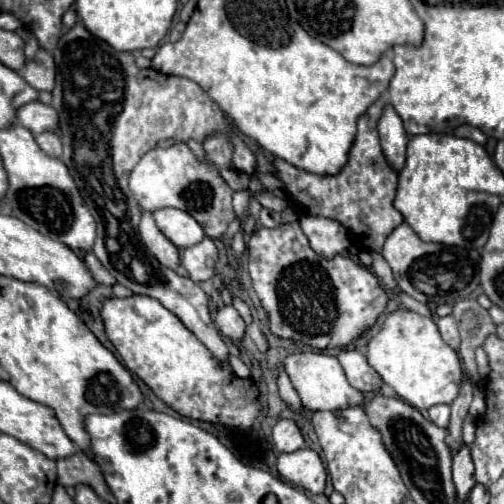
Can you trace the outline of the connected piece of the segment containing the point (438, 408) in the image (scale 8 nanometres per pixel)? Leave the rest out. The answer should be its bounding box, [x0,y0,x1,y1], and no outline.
[427,405,451,427]

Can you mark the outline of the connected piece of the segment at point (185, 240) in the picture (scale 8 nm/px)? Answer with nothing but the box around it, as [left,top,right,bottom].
[153,207,205,249]

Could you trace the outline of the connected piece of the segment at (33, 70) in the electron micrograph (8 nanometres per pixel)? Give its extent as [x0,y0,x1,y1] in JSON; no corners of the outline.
[23,49,55,91]

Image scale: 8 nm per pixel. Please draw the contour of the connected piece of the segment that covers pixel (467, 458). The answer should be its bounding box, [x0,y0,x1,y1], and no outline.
[453,445,475,501]

